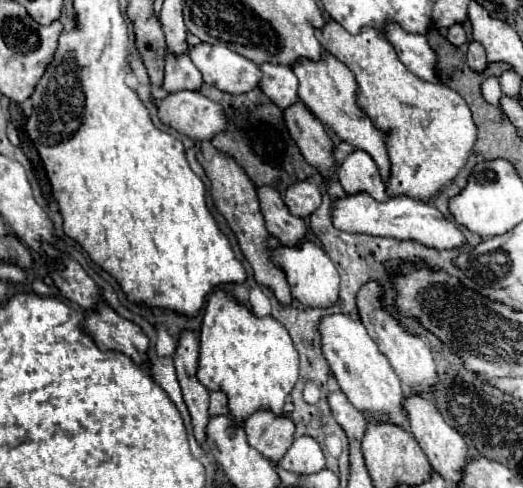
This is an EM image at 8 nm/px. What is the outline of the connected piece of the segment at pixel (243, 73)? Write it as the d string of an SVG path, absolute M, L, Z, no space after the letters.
M200 43L192 47L190 59L202 73L204 83L226 93L252 91L262 79L262 71L254 61L222 45Z

